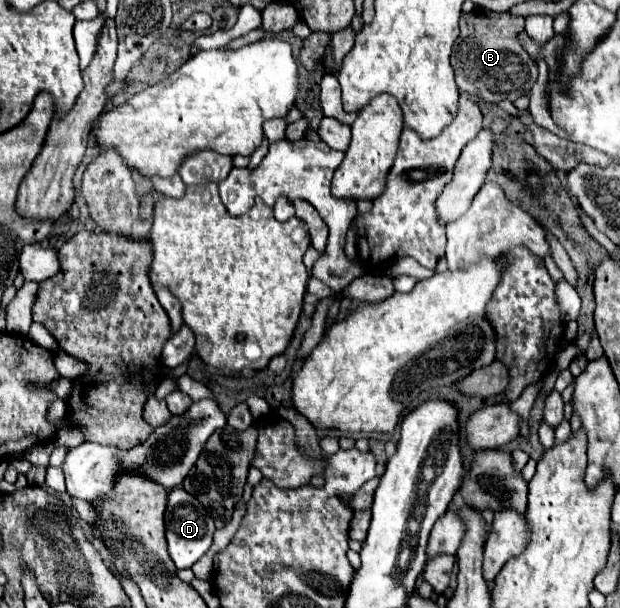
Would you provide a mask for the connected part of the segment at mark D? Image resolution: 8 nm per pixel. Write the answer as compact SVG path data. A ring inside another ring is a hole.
M174 488L168 494L166 506L166 538L168 538L168 552L176 564L176 568L192 568L192 564L206 554L212 544L214 534L214 520L206 512L206 508L184 488Z

